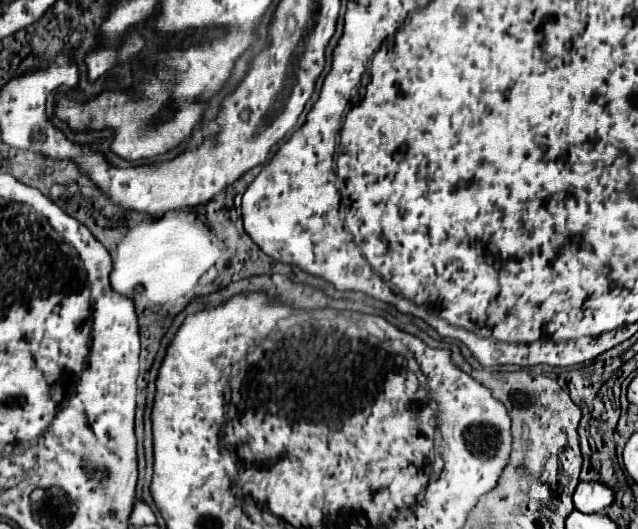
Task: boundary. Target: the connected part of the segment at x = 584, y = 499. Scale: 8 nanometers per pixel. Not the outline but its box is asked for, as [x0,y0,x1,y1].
[574,481,614,513]

